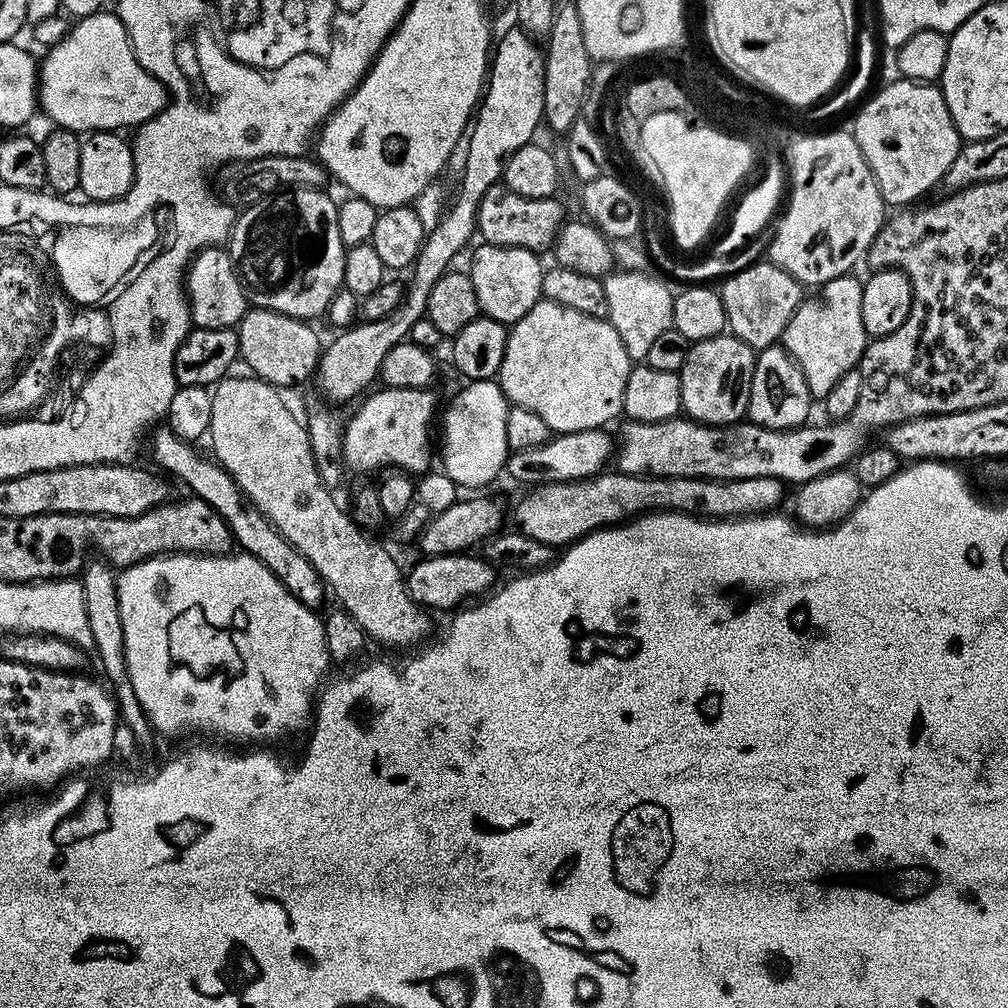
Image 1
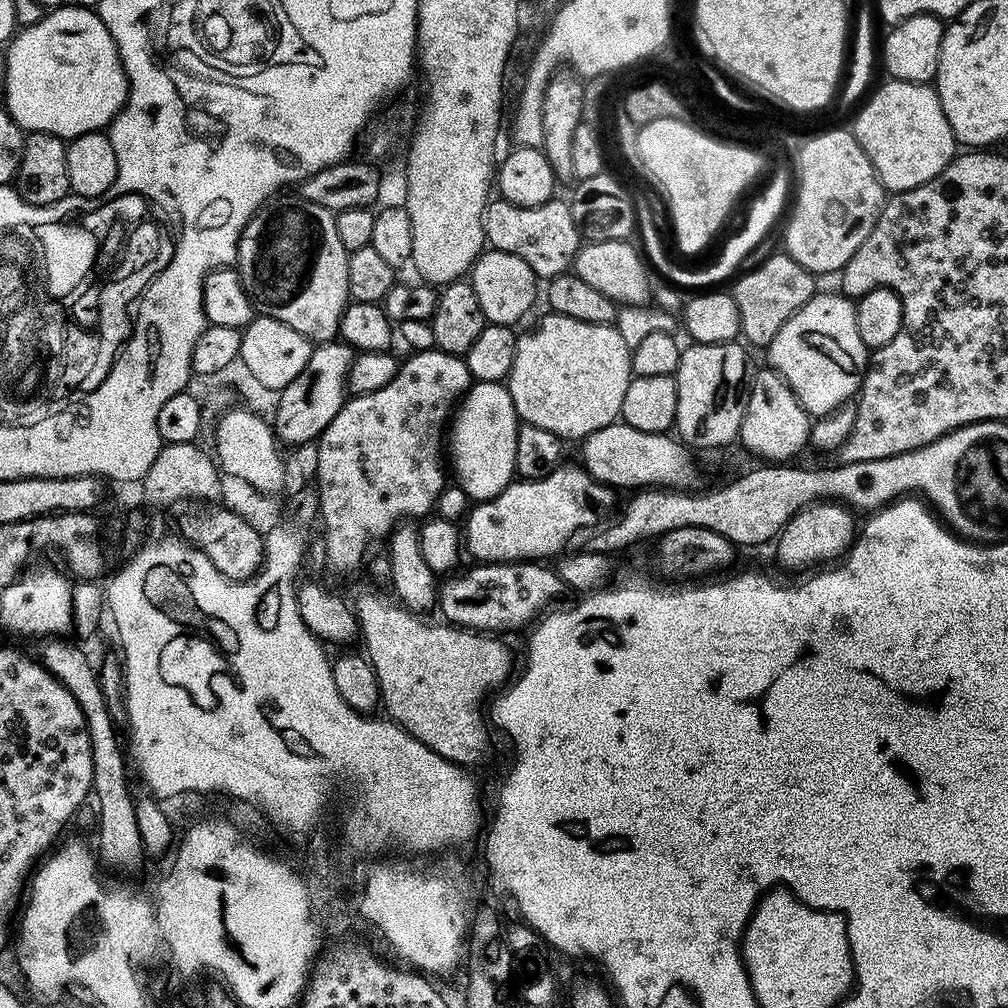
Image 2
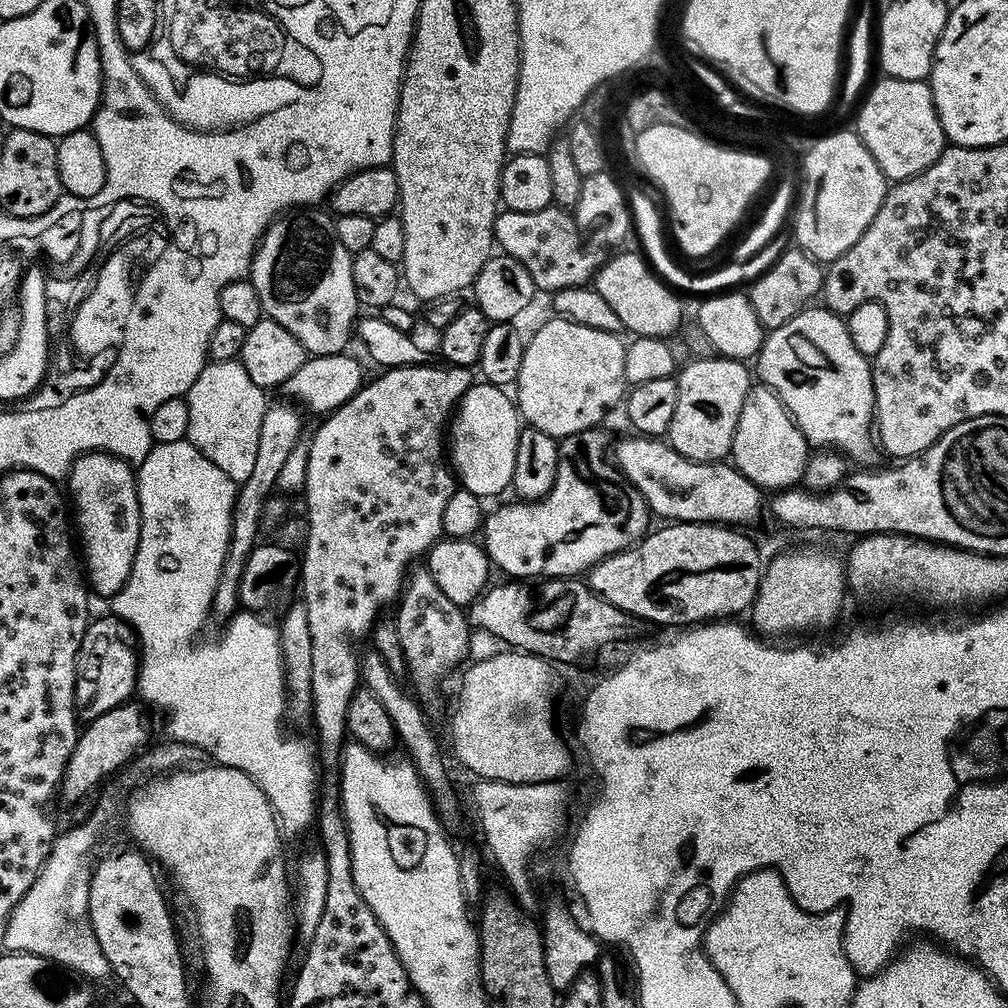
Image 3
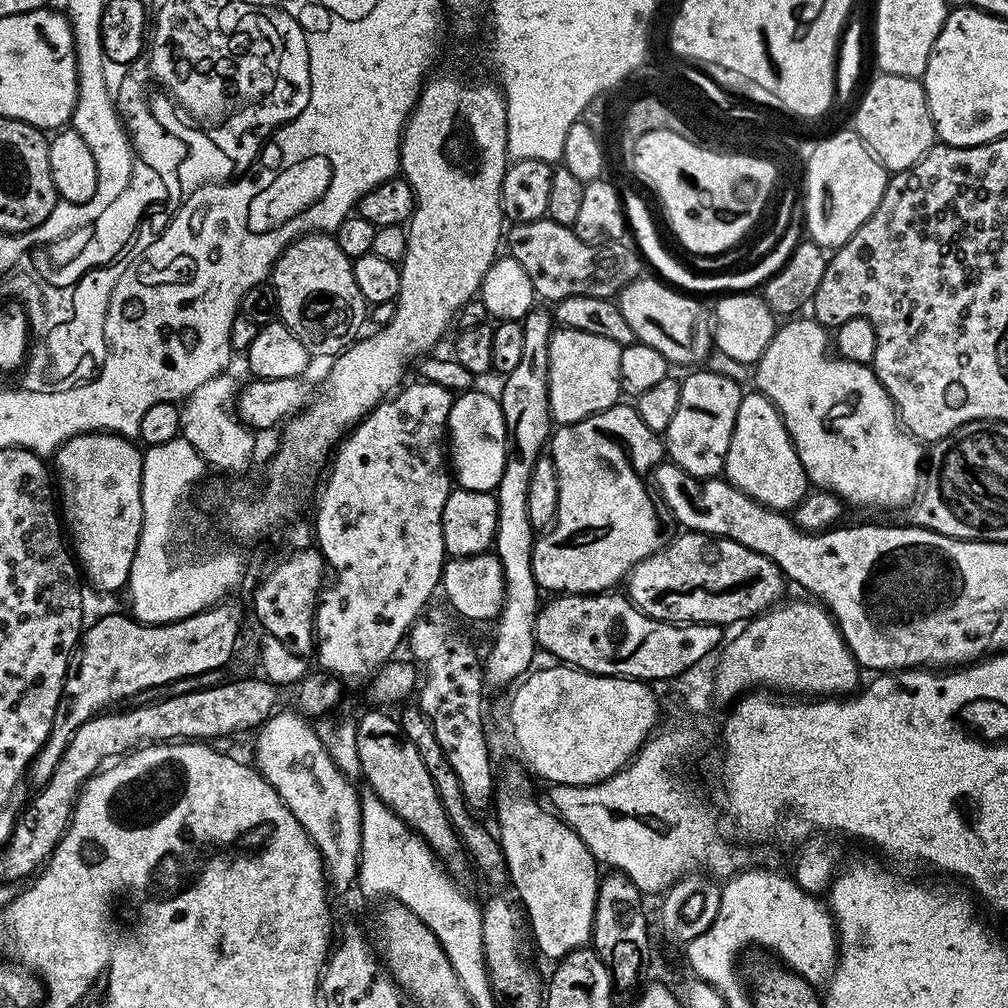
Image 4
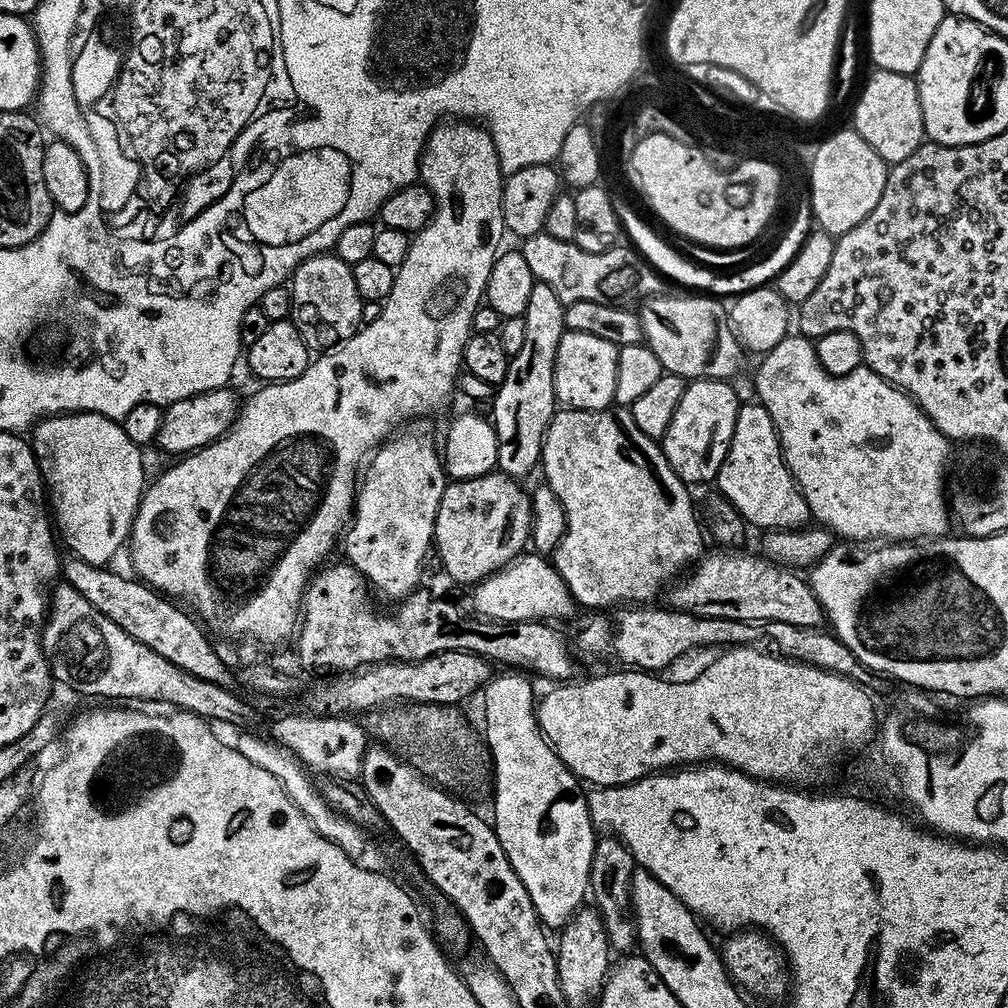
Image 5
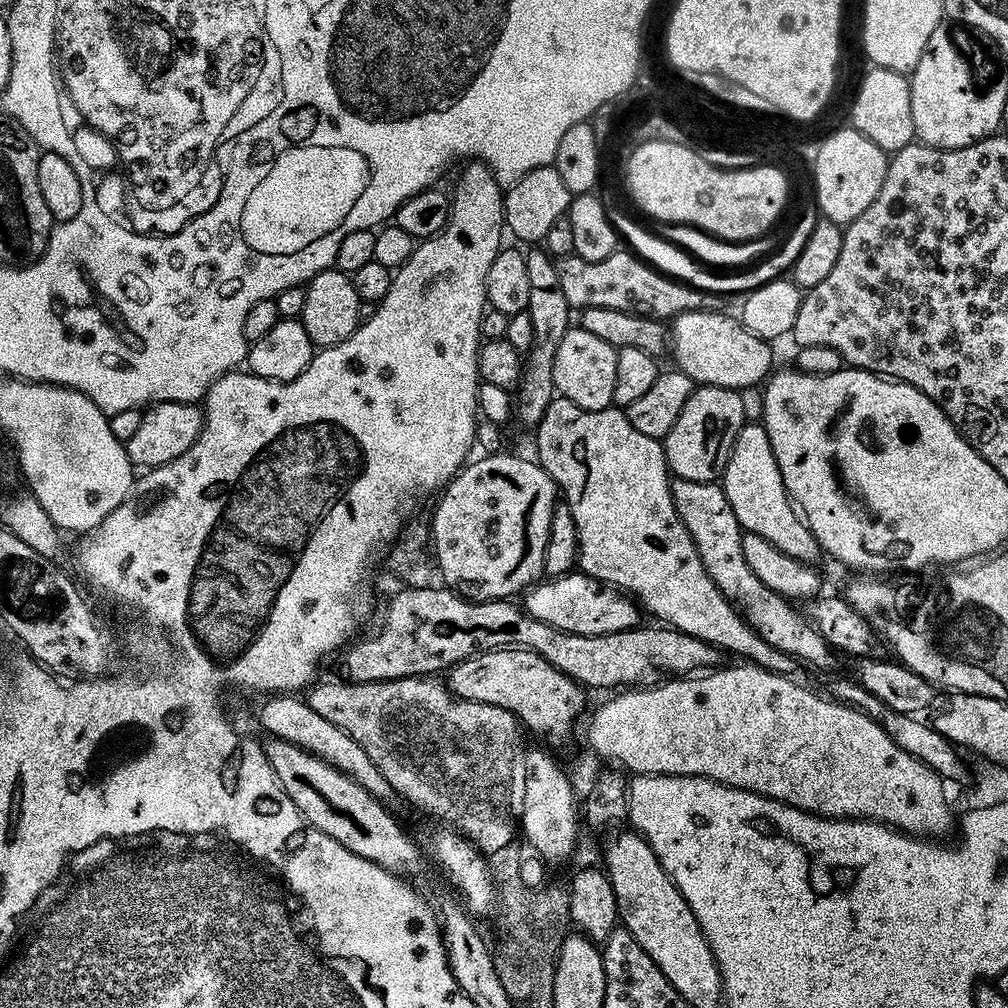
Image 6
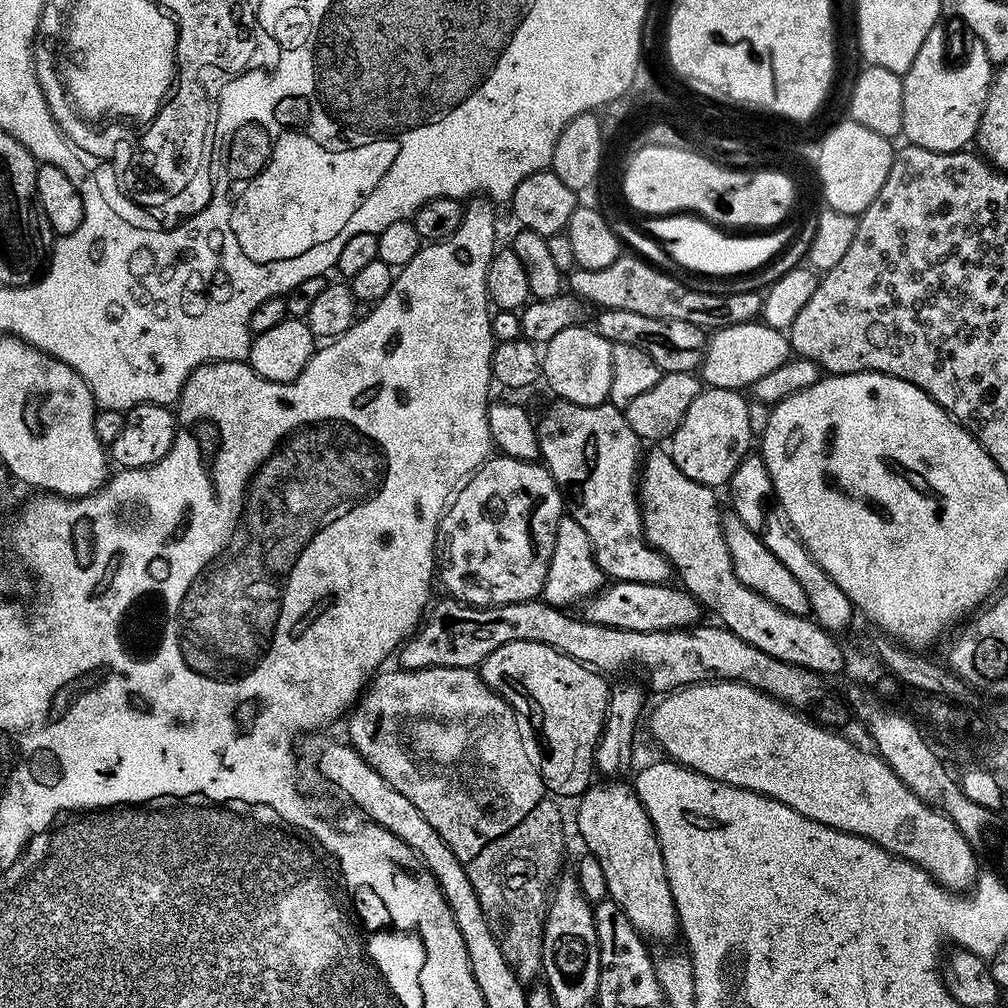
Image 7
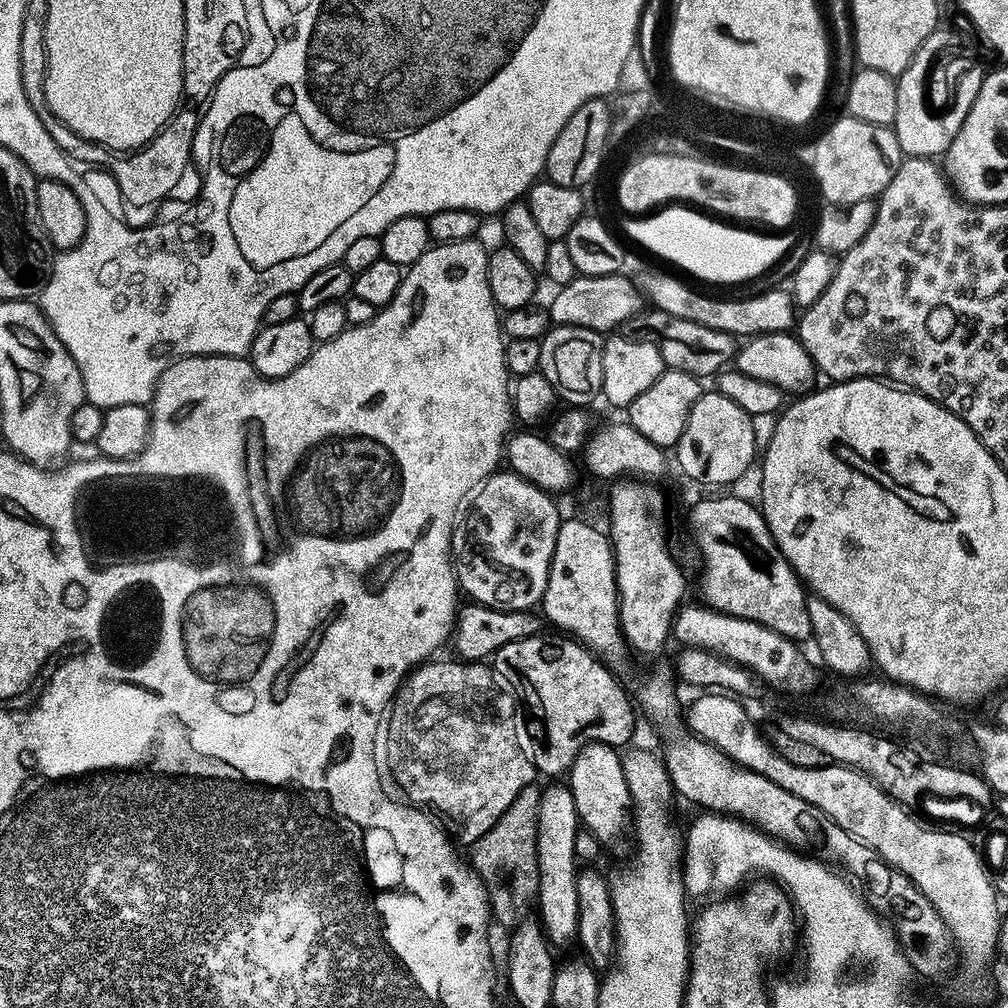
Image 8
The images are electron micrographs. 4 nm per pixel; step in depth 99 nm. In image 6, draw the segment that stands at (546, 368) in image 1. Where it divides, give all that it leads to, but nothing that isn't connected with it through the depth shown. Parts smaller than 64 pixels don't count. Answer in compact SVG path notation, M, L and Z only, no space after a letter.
M569 327L562 342L558 342L558 354L554 354L553 389L586 410L613 407L614 374L618 374L616 354L617 349L612 348L610 342L602 342L595 334L586 334L582 327Z

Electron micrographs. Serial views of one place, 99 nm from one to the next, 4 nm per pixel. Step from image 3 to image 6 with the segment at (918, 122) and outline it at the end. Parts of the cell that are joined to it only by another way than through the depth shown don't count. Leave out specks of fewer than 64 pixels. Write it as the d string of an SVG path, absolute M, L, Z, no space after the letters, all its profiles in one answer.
M869 67L869 72L860 80L860 89L852 100L851 127L860 132L874 146L886 154L902 150L902 146L913 143L916 131L914 118L910 114L910 80L903 72L889 68Z

